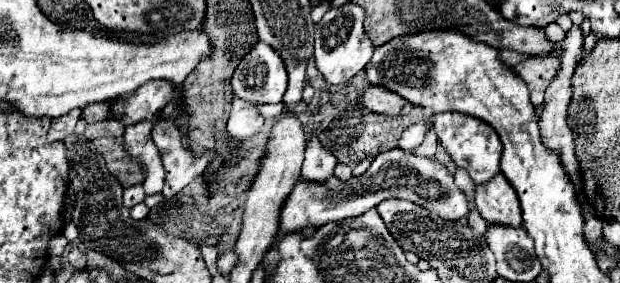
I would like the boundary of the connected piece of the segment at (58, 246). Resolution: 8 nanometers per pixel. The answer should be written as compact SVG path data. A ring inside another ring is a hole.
M63 234L55 236L55 238L51 240L51 244L49 244L49 256L61 256L67 244L69 244L69 240L67 240Z

